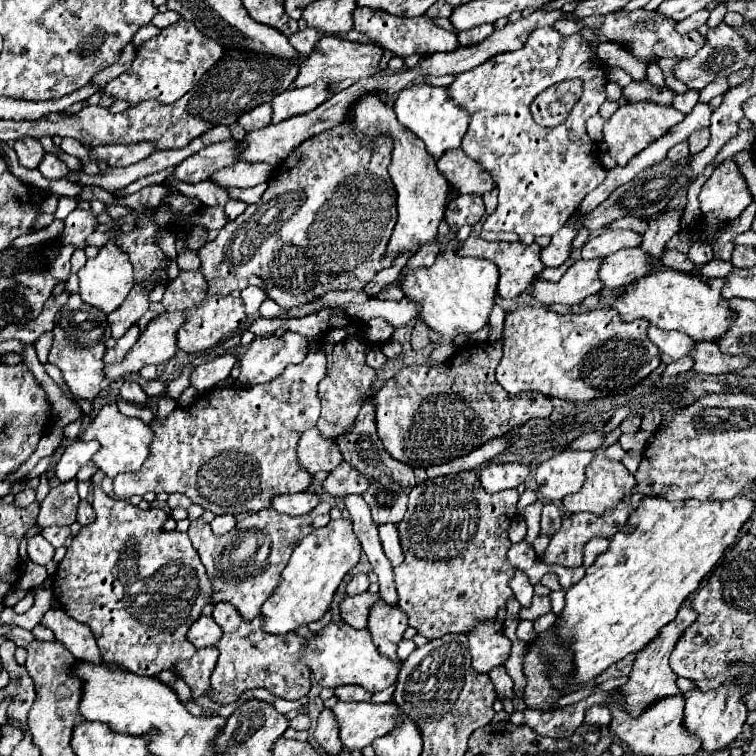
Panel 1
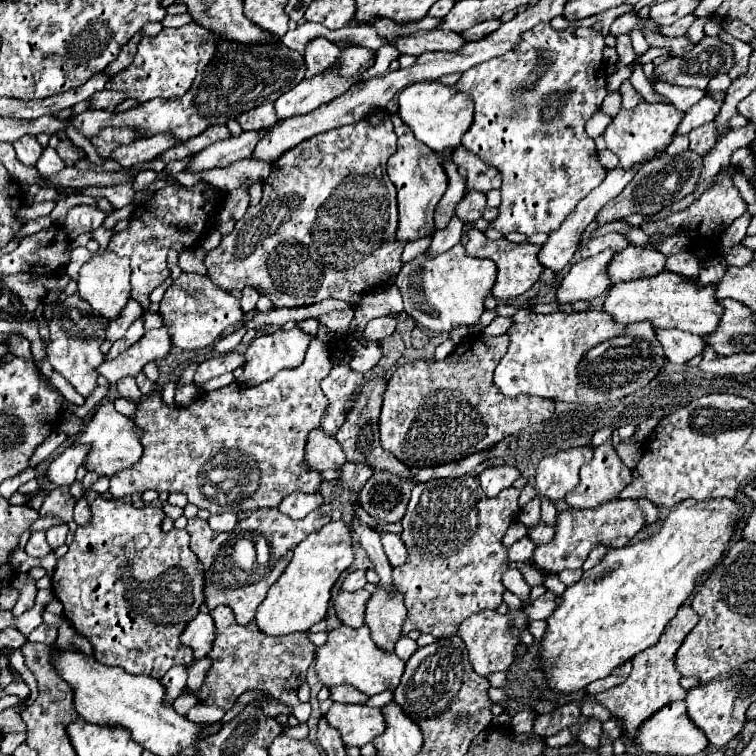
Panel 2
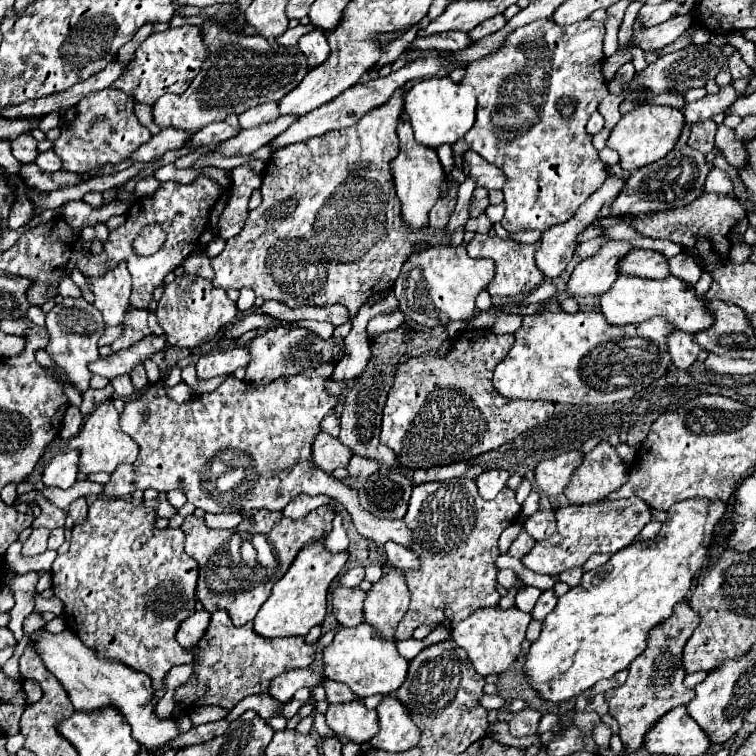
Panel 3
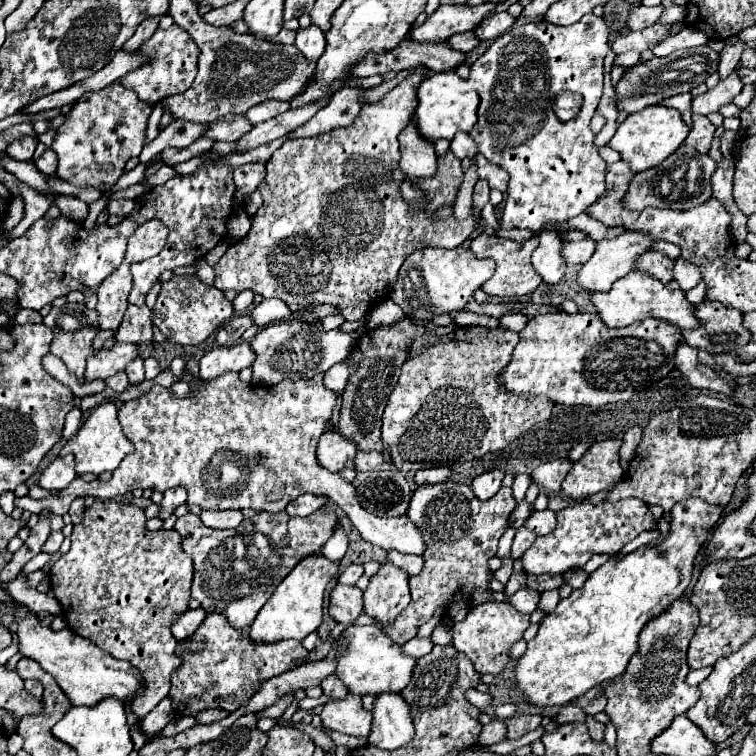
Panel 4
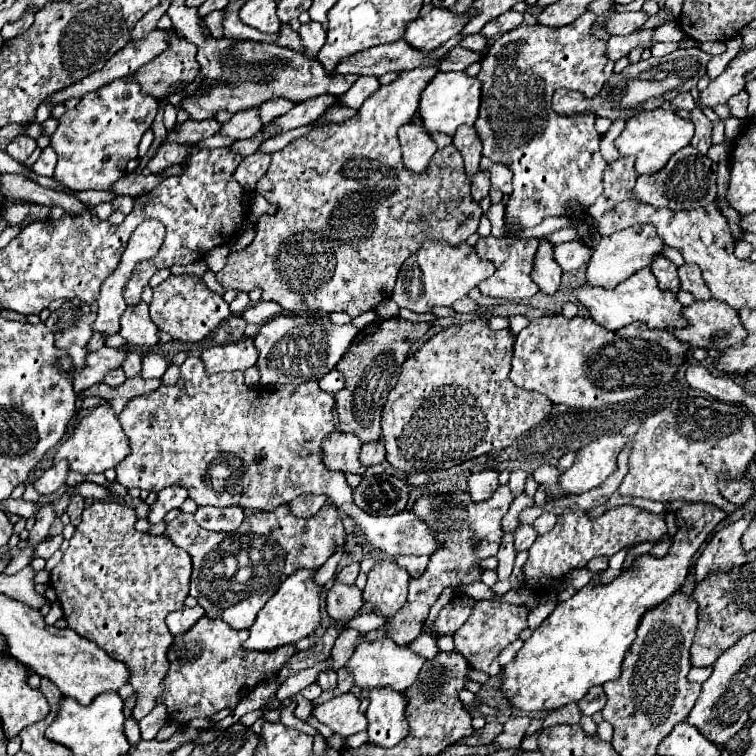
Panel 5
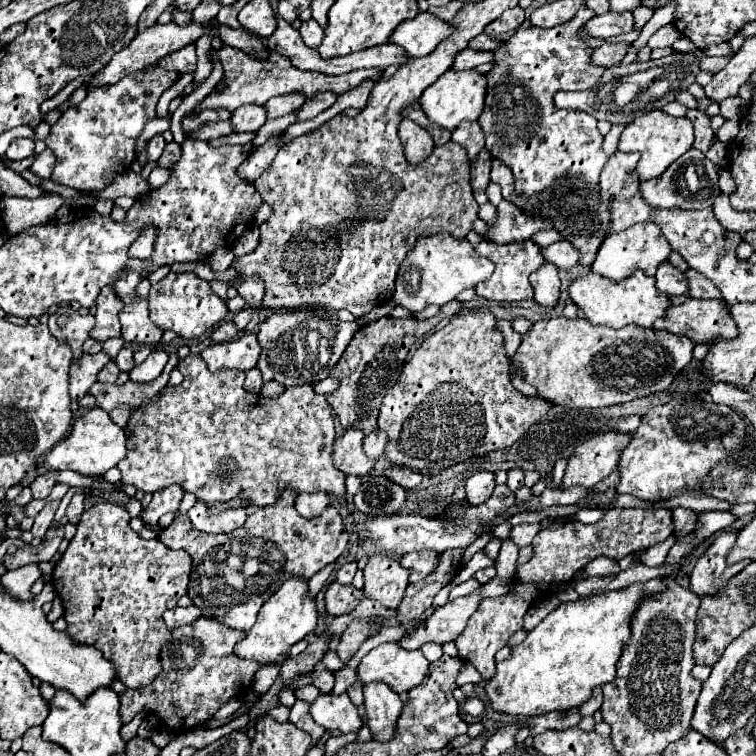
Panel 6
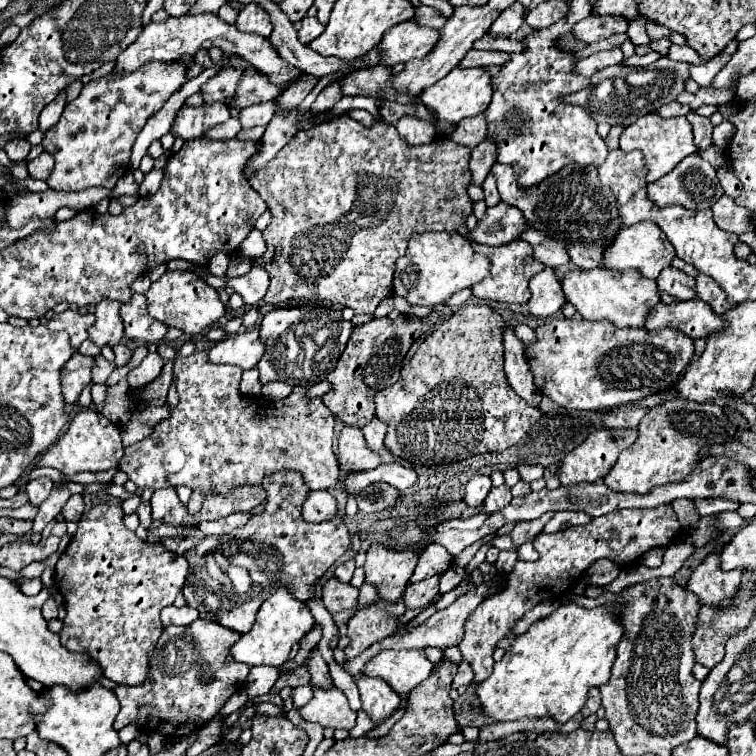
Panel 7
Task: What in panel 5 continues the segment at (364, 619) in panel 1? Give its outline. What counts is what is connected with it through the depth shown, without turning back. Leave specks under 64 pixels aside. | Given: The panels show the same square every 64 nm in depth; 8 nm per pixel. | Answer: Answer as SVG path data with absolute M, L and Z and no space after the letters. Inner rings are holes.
M336 582L326 596L326 610L334 620L350 620L362 608L362 592L358 586Z

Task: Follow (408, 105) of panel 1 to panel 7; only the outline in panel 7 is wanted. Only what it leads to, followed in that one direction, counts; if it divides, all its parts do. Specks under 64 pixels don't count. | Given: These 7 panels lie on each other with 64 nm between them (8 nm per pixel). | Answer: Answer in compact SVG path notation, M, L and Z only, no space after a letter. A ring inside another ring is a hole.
M452 68L442 80L432 84L420 94L424 106L432 112L432 116L440 122L448 122L456 126L460 120L482 114L490 104L490 76L484 68Z

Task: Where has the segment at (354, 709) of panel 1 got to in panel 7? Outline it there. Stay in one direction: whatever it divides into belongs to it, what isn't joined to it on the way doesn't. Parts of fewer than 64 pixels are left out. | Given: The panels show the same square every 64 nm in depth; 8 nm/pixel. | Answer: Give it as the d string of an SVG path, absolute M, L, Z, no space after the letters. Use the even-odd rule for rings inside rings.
M314 688L314 698L300 710L304 720L318 722L324 728L352 730L356 726L356 712L348 706L342 690Z

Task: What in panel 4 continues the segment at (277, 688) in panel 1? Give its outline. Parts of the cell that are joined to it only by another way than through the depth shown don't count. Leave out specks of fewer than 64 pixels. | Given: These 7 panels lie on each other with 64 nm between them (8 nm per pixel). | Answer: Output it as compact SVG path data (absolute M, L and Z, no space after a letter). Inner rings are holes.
M208 614L198 632L184 644L178 644L182 666L172 674L170 698L172 706L182 716L194 716L206 708L224 708L234 712L246 704L258 688L290 668L308 662L308 650L298 640L282 640L274 644L258 644L250 640L250 628L236 630L224 614Z

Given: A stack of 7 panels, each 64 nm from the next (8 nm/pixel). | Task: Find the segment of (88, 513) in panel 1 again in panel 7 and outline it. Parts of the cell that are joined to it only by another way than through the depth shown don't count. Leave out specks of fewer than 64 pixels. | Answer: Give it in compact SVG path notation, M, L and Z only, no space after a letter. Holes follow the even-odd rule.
M72 494L70 500L66 502L66 506L62 508L62 516L66 522L78 522L80 516L84 512L84 500L82 494Z

